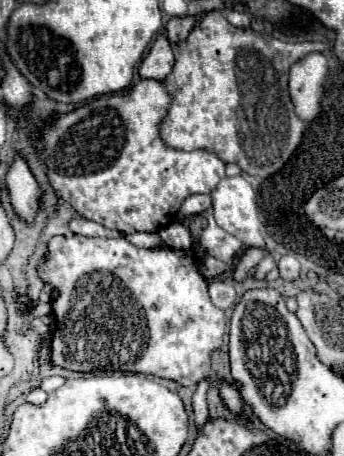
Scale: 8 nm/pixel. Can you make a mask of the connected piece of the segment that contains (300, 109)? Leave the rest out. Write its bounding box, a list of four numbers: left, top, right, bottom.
[290,52,328,122]

